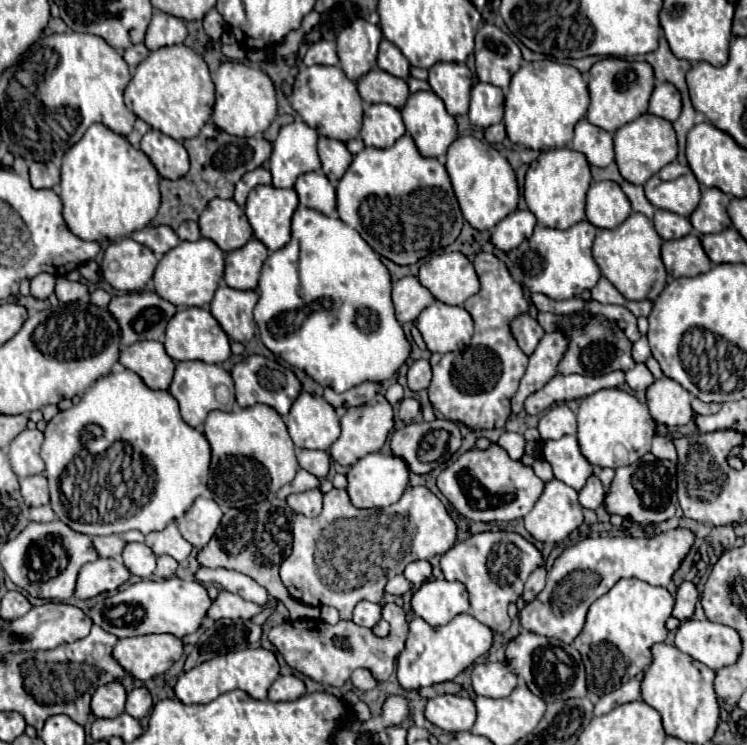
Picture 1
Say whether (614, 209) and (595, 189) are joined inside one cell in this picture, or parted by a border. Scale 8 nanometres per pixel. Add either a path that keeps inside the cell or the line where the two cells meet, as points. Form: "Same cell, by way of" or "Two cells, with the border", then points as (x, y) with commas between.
Same cell, by way of (605, 199)

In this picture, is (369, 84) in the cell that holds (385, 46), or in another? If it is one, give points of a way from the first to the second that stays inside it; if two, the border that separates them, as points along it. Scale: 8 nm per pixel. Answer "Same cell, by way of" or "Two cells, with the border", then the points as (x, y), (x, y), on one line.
Two cells, with the border (377, 68), (382, 69), (382, 71), (386, 71), (387, 74), (394, 75), (394, 77), (399, 77), (400, 79), (407, 80)

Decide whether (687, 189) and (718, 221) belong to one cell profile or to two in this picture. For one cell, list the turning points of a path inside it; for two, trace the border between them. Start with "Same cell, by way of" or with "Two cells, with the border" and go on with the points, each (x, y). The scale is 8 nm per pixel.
Two cells, with the border (689, 218), (689, 216), (696, 210), (696, 207), (698, 207), (698, 205), (700, 204), (702, 187)

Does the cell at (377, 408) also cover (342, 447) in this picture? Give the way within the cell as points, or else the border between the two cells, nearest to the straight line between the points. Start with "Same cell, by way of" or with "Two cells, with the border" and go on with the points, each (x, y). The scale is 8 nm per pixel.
Same cell, by way of (353, 430)

